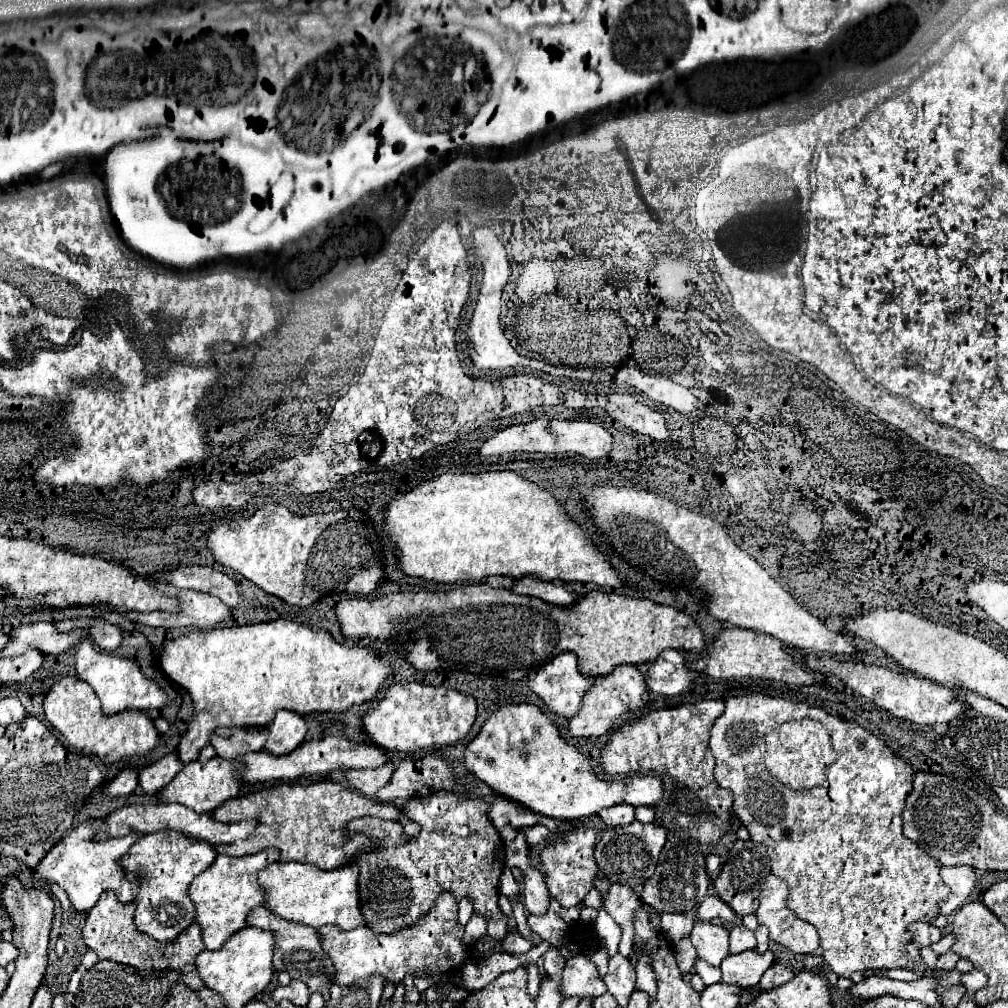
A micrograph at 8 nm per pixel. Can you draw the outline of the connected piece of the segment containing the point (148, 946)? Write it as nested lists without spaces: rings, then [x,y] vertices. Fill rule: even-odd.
[[[104,892],[104,896],[100,896],[100,900],[96,902],[96,906],[88,912],[84,928],[82,928],[82,936],[84,936],[84,944],[92,950],[96,950],[100,960],[116,960],[120,964],[128,964],[134,968],[154,968],[154,970],[178,970],[182,974],[182,980],[188,988],[192,988],[194,992],[204,988],[204,982],[198,976],[198,970],[194,966],[196,956],[204,950],[204,940],[202,940],[202,928],[198,924],[192,924],[188,930],[184,930],[176,940],[172,942],[158,942],[154,938],[150,938],[148,934],[140,932],[134,926],[134,912],[136,906],[134,902],[126,902],[122,904],[116,896],[116,892]]]

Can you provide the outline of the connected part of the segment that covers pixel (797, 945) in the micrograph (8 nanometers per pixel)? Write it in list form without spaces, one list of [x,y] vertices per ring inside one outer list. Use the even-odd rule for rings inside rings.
[[[768,876],[760,888],[756,918],[760,924],[768,926],[770,940],[790,948],[796,954],[812,954],[820,946],[816,928],[786,908],[786,894],[786,882],[776,876]]]

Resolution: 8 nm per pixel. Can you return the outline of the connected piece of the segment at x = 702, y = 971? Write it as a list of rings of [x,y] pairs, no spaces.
[[[696,960],[696,972],[702,976],[704,984],[720,982],[720,968],[714,968],[710,964],[704,964],[702,960]]]

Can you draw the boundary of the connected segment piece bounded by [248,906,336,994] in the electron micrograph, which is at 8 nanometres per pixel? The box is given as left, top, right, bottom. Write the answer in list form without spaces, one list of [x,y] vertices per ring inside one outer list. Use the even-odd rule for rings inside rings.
[[[258,906],[248,914],[248,924],[256,926],[256,928],[274,930],[274,934],[276,934],[274,968],[276,970],[288,972],[292,978],[308,984],[310,992],[318,992],[318,994],[322,994],[324,988],[330,988],[334,984],[332,976],[336,976],[336,966],[332,964],[332,958],[324,952],[324,948],[320,944],[322,938],[314,928],[308,928],[304,924],[296,924],[296,922],[288,922],[288,920],[276,916],[274,912],[268,912],[268,908],[264,908],[264,906]]]

